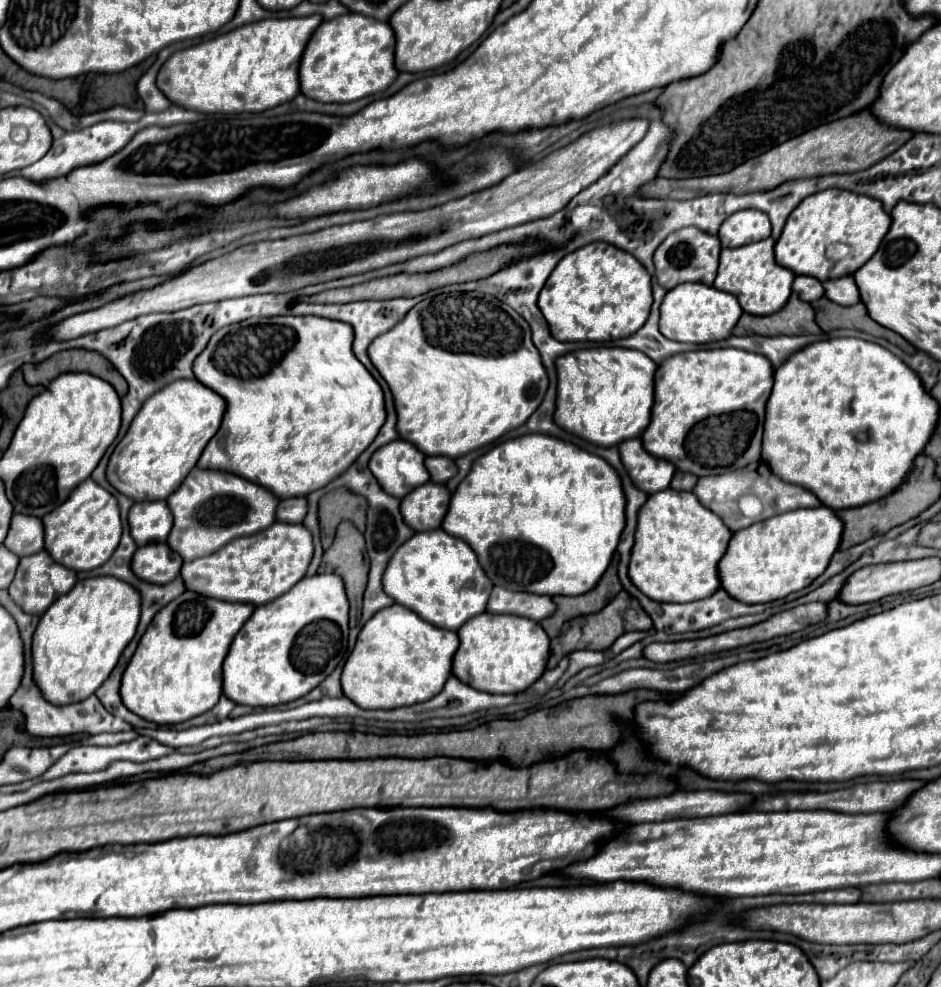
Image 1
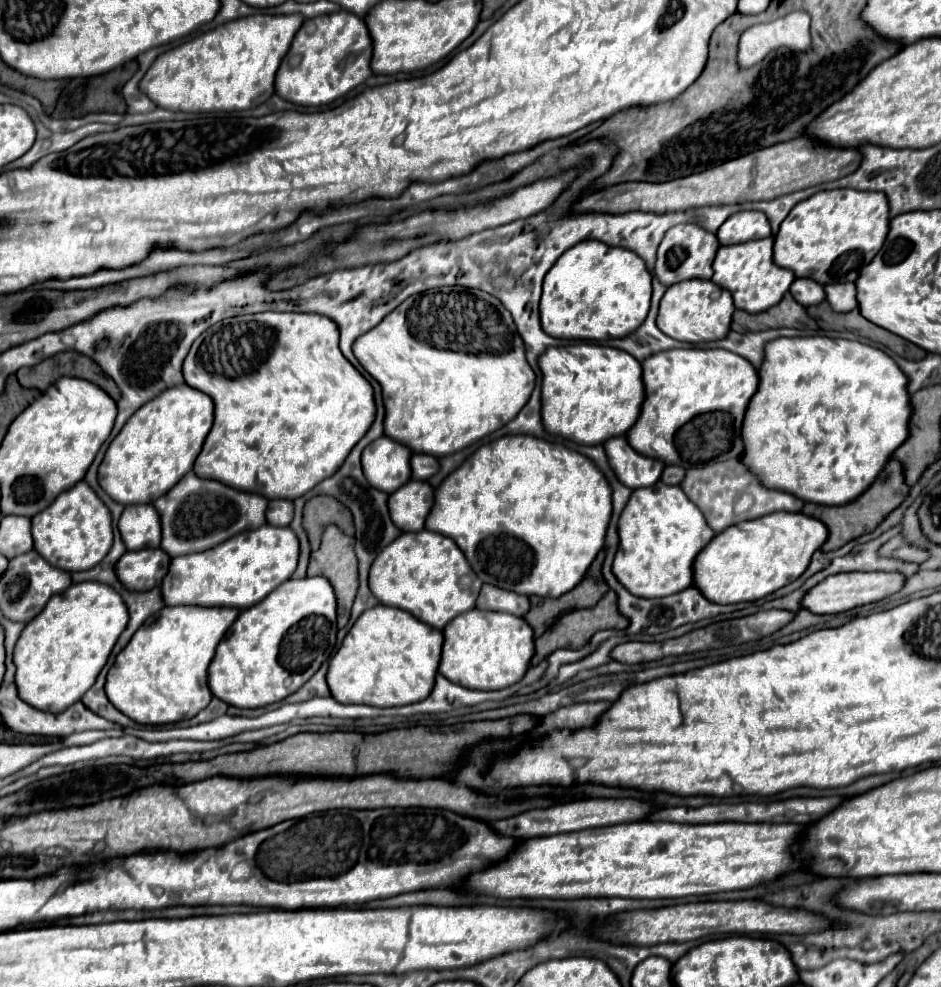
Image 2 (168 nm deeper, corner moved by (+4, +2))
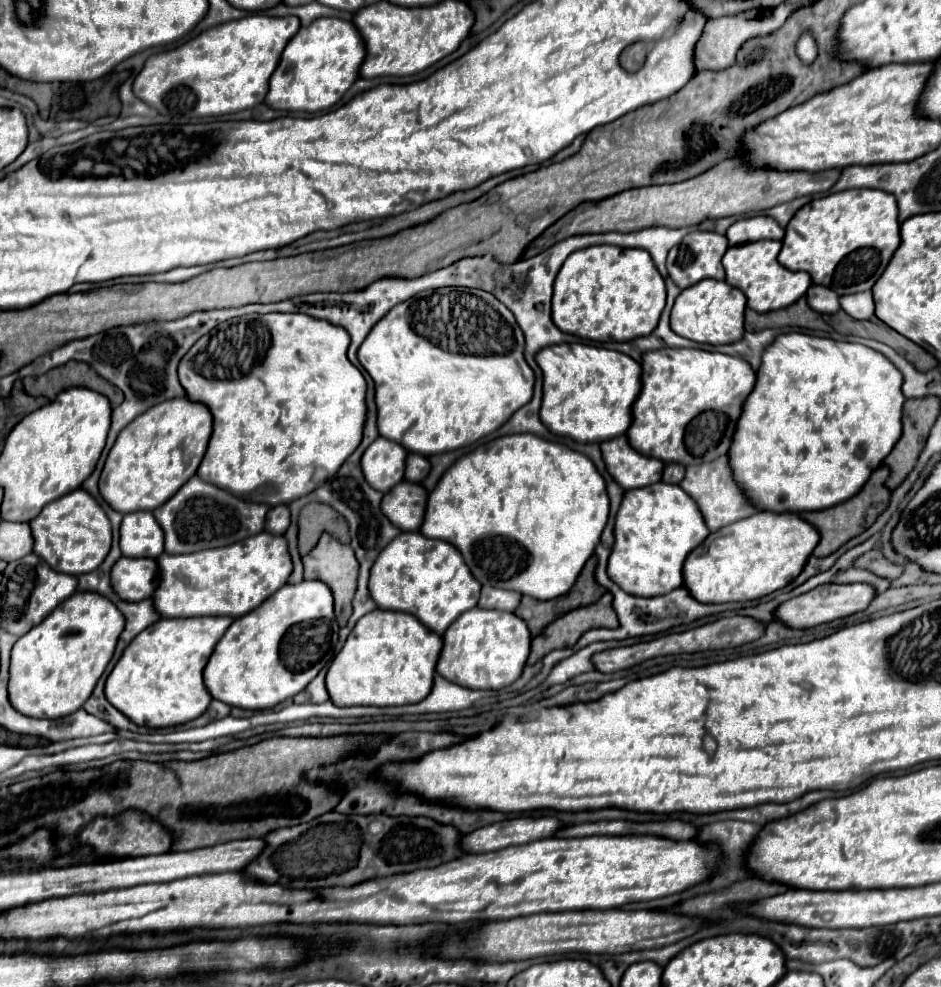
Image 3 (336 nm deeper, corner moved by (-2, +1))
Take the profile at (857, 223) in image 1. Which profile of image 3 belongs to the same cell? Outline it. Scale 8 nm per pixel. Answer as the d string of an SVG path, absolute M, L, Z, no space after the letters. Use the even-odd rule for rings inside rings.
M848 189L810 201L790 219L778 261L790 271L806 271L816 285L828 285L838 295L860 293L874 287L900 245L900 223L896 199L876 189Z

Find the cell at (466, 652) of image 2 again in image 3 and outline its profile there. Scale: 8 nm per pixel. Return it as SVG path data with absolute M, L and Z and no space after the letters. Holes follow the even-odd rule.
M474 607L468 613L462 613L442 635L442 651L436 663L436 671L456 685L468 689L502 689L514 683L528 659L530 653L530 631L514 613L508 611L490 611Z

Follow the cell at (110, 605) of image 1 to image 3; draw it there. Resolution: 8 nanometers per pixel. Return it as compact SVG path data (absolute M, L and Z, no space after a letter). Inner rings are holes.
M90 591L74 593L14 643L8 681L12 707L26 717L44 719L66 717L80 709L110 663L122 629L124 617L106 597Z

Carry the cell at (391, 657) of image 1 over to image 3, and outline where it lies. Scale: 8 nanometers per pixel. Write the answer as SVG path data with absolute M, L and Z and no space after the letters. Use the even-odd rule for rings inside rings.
M374 609L372 613L364 615L348 635L340 653L332 659L328 673L326 673L326 689L334 705L376 705L380 701L392 701L392 705L408 705L420 703L432 689L432 677L436 671L436 661L442 651L442 637L434 631L426 629L416 617L402 611L382 611Z

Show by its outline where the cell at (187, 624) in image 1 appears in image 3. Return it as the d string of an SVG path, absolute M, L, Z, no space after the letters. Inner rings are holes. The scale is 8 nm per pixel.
M232 617L160 619L132 641L106 679L106 699L136 725L150 729L174 727L200 717L212 697L202 681L202 671L216 643L230 627Z

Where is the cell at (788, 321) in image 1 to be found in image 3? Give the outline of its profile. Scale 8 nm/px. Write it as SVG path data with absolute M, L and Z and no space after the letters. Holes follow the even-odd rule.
M802 297L792 307L776 311L776 313L756 313L752 309L746 309L746 331L762 331L762 329L774 329L774 327L806 327L806 329L820 329L828 331L826 321L808 307L806 299Z

